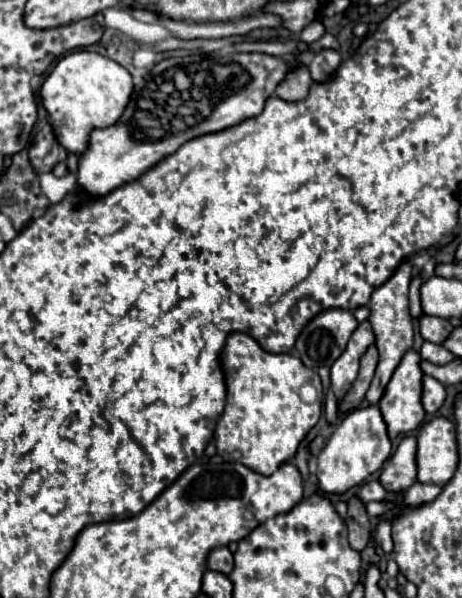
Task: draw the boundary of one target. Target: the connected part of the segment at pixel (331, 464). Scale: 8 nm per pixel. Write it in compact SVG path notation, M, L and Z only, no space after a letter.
M377 405L353 409L337 423L333 435L317 457L317 477L323 493L345 493L347 489L363 483L369 475L377 473L387 461L391 451L391 441L387 437L387 427Z

